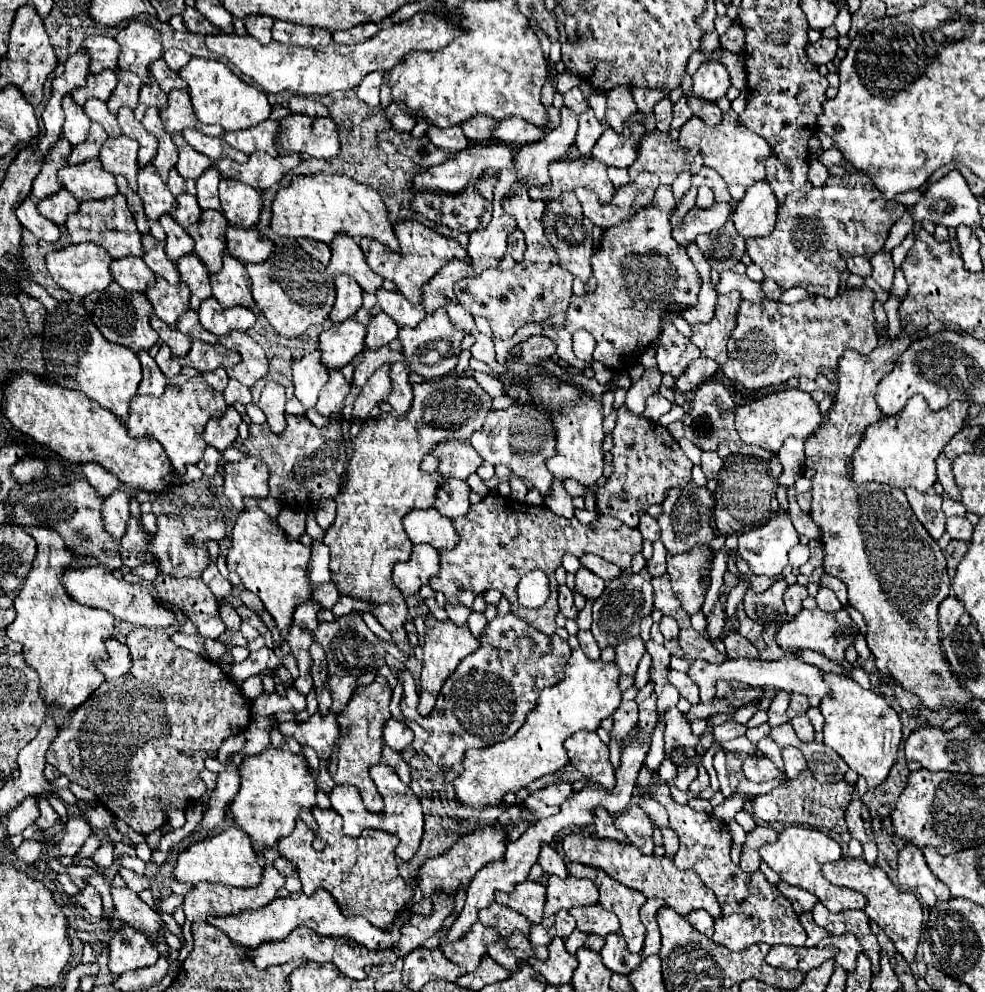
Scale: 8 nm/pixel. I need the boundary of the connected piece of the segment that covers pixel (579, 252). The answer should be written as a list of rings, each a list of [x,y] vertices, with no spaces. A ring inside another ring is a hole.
[[[563,192],[561,196],[557,196],[545,204],[543,228],[561,258],[561,266],[565,270],[569,270],[573,276],[587,282],[591,276],[591,248],[593,248],[591,230],[593,230],[593,224],[591,224],[591,220],[587,220],[583,216],[583,212],[579,208],[579,200],[573,192]]]

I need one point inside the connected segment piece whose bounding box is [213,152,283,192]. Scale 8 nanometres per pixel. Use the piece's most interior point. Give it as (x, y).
(261, 172)

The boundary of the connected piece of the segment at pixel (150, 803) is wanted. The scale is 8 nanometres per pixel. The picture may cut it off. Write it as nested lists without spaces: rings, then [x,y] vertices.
[[[135,628],[127,634],[127,642],[125,642],[131,650],[131,658],[133,658],[133,666],[131,670],[121,676],[119,680],[115,680],[113,684],[109,682],[103,682],[103,686],[83,704],[75,710],[75,716],[71,716],[71,724],[67,728],[61,728],[59,730],[59,736],[53,740],[53,744],[49,746],[47,750],[47,762],[51,766],[55,766],[63,776],[69,778],[69,782],[77,782],[79,786],[95,792],[97,800],[117,818],[125,820],[133,830],[141,832],[141,834],[149,834],[157,828],[161,828],[165,824],[165,806],[173,804],[177,808],[189,808],[193,802],[197,802],[195,798],[201,798],[205,792],[207,792],[207,786],[205,782],[199,778],[199,772],[205,768],[203,766],[203,760],[205,756],[215,756],[217,754],[217,748],[221,746],[221,742],[233,734],[239,734],[243,732],[249,722],[251,722],[251,708],[249,704],[245,702],[241,690],[227,678],[227,674],[215,664],[215,662],[209,662],[207,658],[195,654],[195,652],[189,652],[185,648],[179,648],[171,642],[171,636],[167,634],[167,630],[161,630],[161,628]]]

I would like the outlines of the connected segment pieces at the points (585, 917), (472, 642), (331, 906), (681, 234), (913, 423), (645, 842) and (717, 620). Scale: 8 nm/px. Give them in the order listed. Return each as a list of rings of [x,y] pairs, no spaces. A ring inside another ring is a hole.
[[[601,904],[573,908],[569,912],[577,920],[577,930],[585,934],[597,934],[605,938],[607,934],[619,932],[619,918],[613,912],[603,910]]]
[[[433,616],[425,620],[425,644],[423,644],[423,670],[421,670],[421,692],[419,692],[419,706],[417,706],[417,712],[421,716],[429,716],[433,706],[435,706],[435,700],[437,700],[437,694],[441,690],[441,686],[445,684],[445,680],[455,672],[455,668],[459,666],[459,662],[475,652],[479,648],[479,640],[475,636],[471,636],[469,628],[467,626],[455,626],[451,620],[447,622],[439,622],[435,620]]]
[[[315,890],[313,896],[295,892],[287,898],[275,898],[271,904],[267,904],[259,910],[245,910],[245,912],[223,916],[223,918],[213,916],[207,922],[211,926],[215,926],[217,930],[221,930],[223,934],[227,934],[235,944],[241,944],[245,948],[257,948],[259,944],[263,944],[267,940],[283,940],[283,936],[287,936],[287,932],[291,932],[293,928],[307,926],[321,936],[347,936],[371,950],[387,950],[393,944],[397,944],[397,940],[401,936],[401,928],[403,928],[403,920],[399,920],[399,918],[393,922],[391,928],[381,930],[381,928],[371,926],[363,916],[355,916],[355,918],[343,916],[341,908],[335,904],[335,898],[331,898],[331,894],[327,890]]]
[[[715,202],[711,208],[701,210],[701,208],[691,208],[685,218],[681,220],[679,226],[673,228],[673,238],[677,244],[681,244],[683,248],[689,246],[691,242],[695,242],[695,238],[699,234],[707,234],[715,228],[723,228],[725,220],[729,218],[733,206],[731,204],[719,204]]]
[[[921,394],[909,398],[907,406],[891,416],[883,418],[867,428],[855,456],[853,456],[853,482],[877,482],[895,488],[917,488],[919,492],[931,492],[937,480],[935,460],[943,446],[963,428],[963,420],[969,414],[969,400],[955,400],[943,410],[931,410]]]
[[[629,806],[621,816],[615,818],[615,828],[619,828],[631,844],[635,844],[645,856],[653,854],[653,824],[641,806]]]
[[[715,604],[711,614],[707,616],[707,636],[709,636],[709,640],[723,638],[723,622],[725,622],[725,612],[723,612],[723,608],[717,608],[717,604]]]

